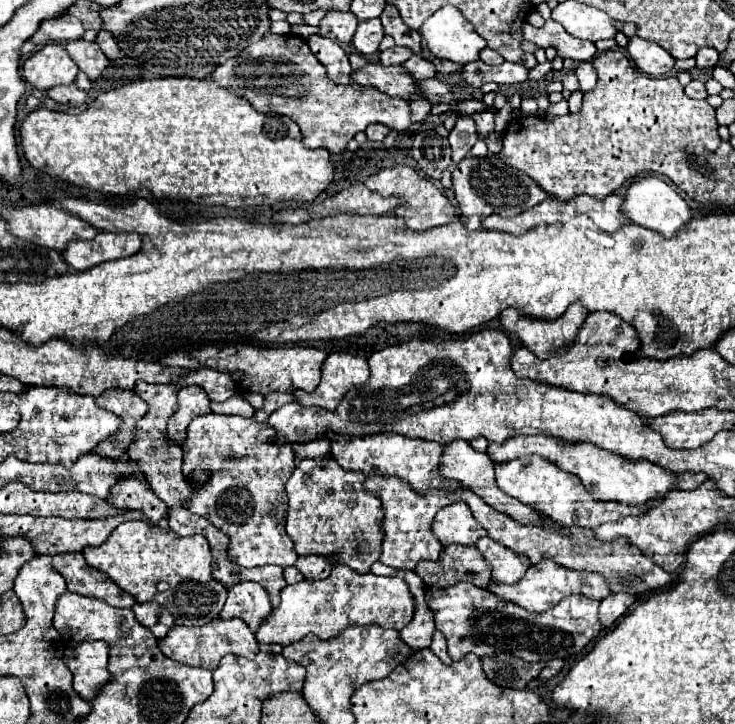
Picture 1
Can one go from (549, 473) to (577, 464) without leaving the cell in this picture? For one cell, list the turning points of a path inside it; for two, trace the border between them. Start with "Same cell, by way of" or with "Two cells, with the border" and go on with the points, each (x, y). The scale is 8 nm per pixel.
Two cells, with the border (512, 461), (527, 455), (541, 456), (544, 460), (556, 464), (558, 468), (578, 476), (586, 490), (591, 492), (596, 499)

